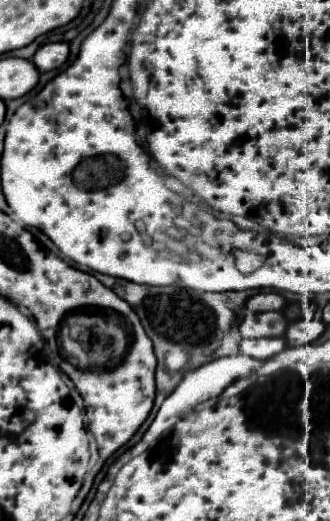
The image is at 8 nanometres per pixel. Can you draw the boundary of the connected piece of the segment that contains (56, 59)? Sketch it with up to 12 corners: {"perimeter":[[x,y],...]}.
{"perimeter":[[48,43],[32,61],[44,73],[68,59],[68,43]]}

